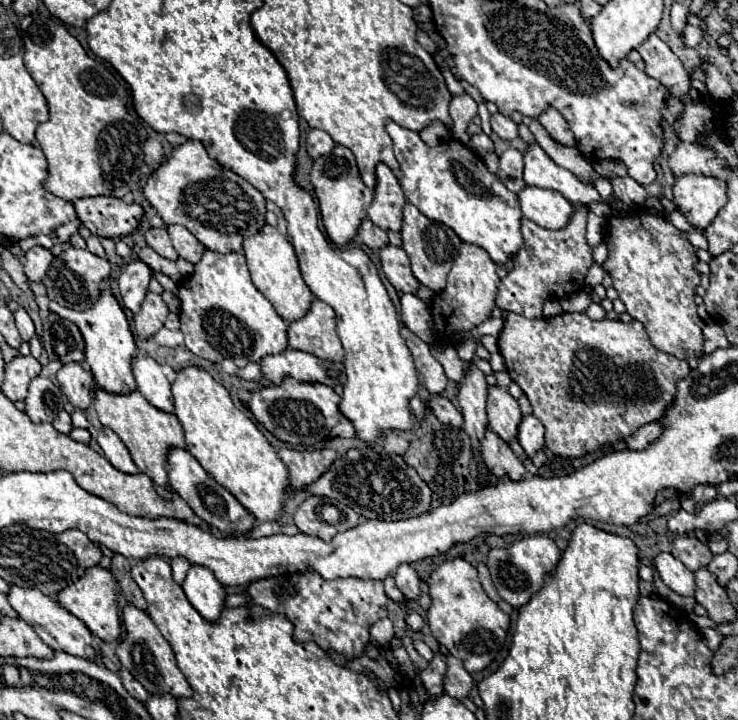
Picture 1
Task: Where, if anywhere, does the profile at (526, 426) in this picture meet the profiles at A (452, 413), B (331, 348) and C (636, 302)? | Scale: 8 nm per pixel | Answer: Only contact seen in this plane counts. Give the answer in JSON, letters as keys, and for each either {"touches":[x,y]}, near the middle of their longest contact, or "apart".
{"A":"apart","B":"apart","C":"apart"}

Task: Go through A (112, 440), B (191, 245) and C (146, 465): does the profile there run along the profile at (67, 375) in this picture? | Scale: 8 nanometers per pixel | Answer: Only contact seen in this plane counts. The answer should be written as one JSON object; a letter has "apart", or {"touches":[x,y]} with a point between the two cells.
{"A":"apart","B":"apart","C":{"touches":[91,396]}}

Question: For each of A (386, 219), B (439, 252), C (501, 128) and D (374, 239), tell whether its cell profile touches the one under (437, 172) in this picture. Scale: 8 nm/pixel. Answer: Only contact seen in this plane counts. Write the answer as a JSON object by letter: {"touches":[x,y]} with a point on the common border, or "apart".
{"A":{"touches":[401,187]},"B":{"touches":[434,220]},"C":"apart","D":"apart"}

